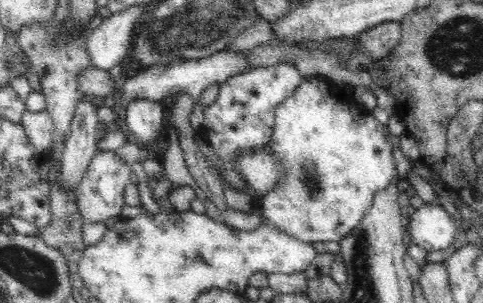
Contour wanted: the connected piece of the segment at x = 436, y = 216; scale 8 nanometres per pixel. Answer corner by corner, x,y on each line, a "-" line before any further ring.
423,204
410,215
412,241
427,252
448,249
458,235
455,222
441,205

